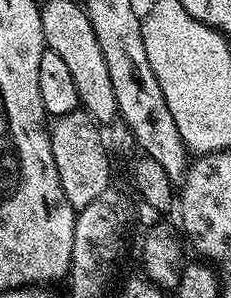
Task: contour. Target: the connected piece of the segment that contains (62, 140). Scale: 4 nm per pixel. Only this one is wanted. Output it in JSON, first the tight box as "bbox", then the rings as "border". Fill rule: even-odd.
{"bbox":[49,109,110,209],"border":[[[80,109],[58,115],[49,127],[51,157],[55,157],[55,169],[59,169],[59,185],[74,209],[83,209],[95,201],[95,197],[110,190],[109,155],[103,131],[93,118]],[[109,154],[109,155],[108,155]]]}

